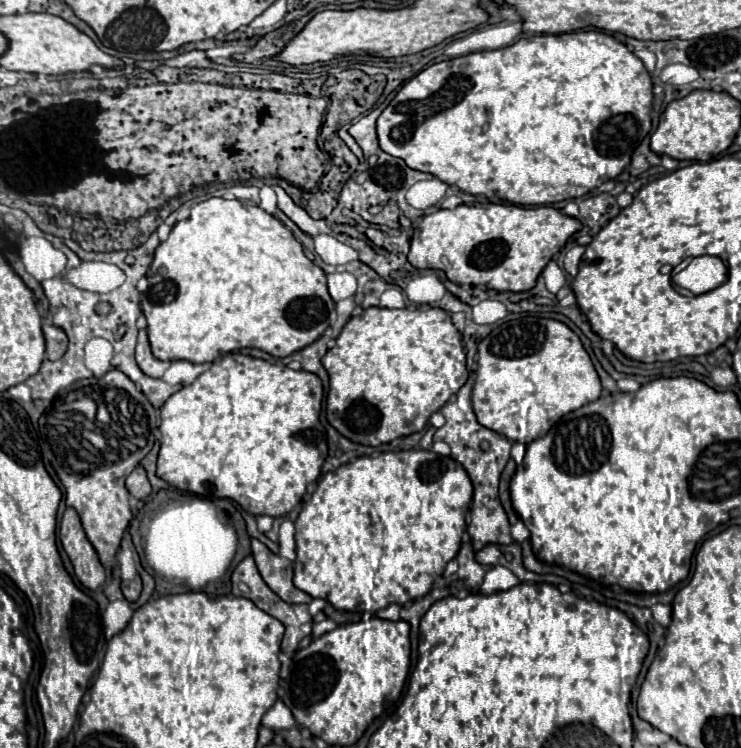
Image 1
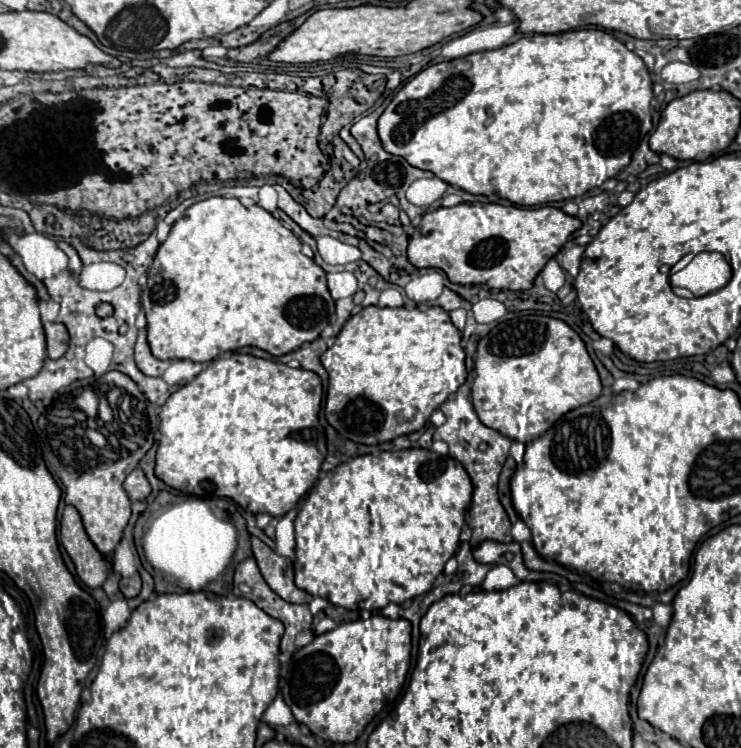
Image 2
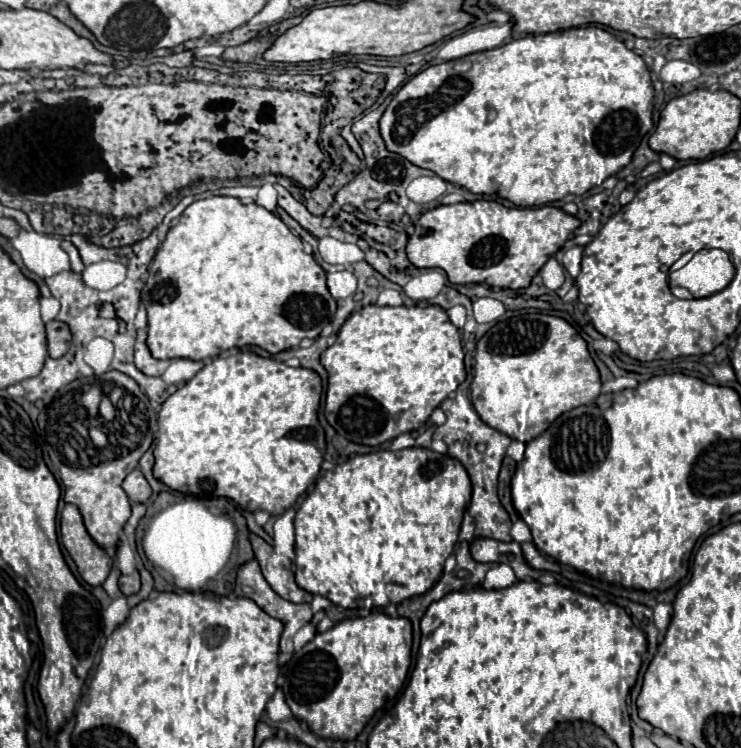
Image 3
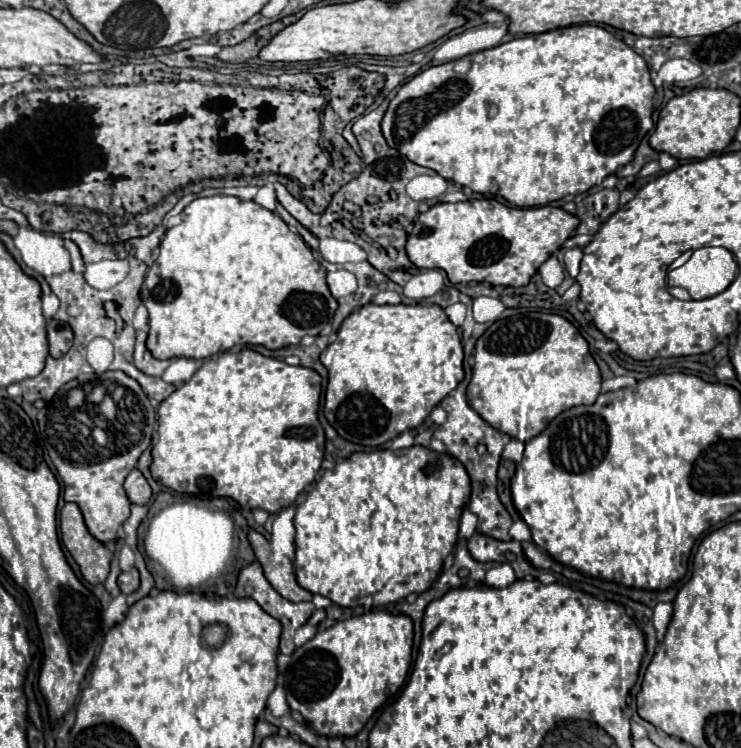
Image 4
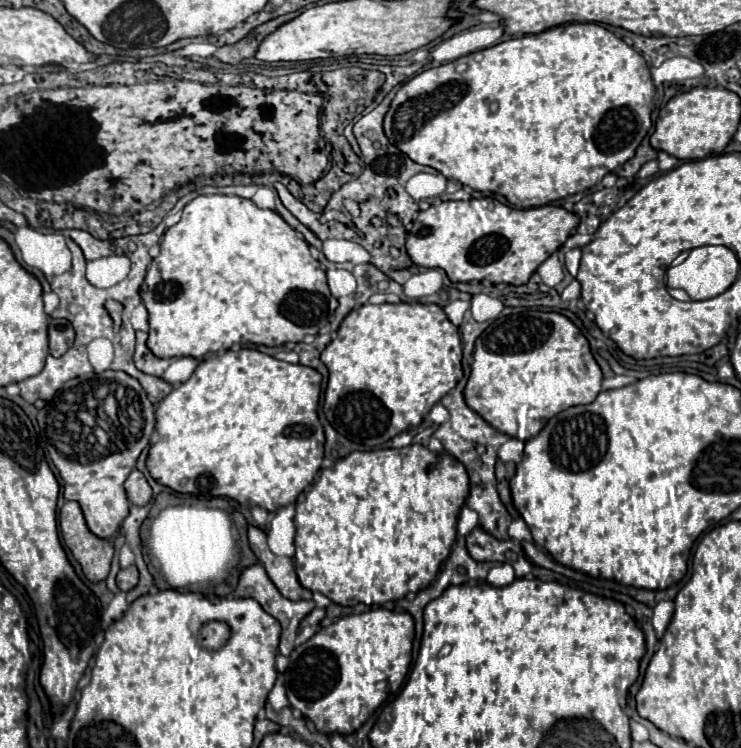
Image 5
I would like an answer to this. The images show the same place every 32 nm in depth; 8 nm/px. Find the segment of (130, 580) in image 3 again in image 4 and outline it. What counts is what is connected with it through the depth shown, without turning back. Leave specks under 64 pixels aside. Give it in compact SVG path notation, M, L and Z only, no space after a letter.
M134 568L134 570L130 570L130 572L122 572L122 574L118 576L118 586L120 586L120 590L122 590L124 594L134 592L134 590L140 586L140 576L138 576L138 570Z

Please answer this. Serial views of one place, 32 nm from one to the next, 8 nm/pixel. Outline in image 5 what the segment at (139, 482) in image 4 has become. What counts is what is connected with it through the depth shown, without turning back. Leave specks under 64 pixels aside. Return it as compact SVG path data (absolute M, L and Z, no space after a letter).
M140 470L130 472L130 476L126 478L124 488L126 488L128 500L132 504L136 504L136 506L144 506L152 498L152 488L150 488L150 484L146 482L146 478L144 478L144 474Z

